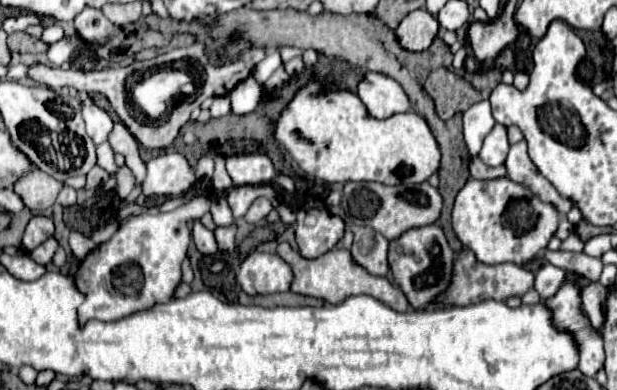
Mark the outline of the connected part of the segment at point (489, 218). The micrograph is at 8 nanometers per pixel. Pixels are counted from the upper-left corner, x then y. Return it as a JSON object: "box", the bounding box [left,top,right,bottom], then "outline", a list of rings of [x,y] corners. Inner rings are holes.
{"box":[452,177,558,265],"outline":[[[508,177],[476,181],[468,179],[458,191],[452,211],[452,227],[464,247],[474,251],[482,263],[516,263],[522,265],[546,249],[558,229],[558,213],[552,205],[542,203],[528,187]]]}

